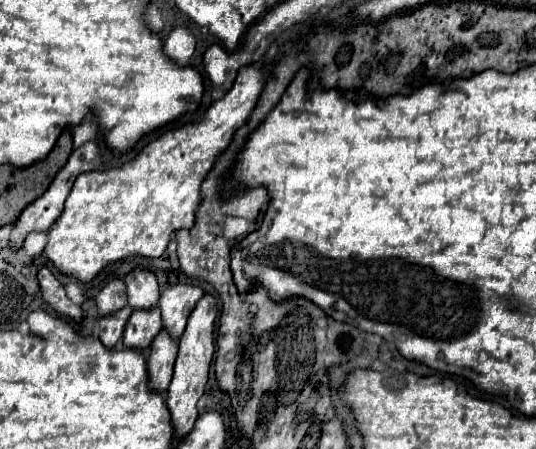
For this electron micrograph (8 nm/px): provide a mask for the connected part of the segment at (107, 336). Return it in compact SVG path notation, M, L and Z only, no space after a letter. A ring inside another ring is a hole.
M126 306L126 308L122 308L120 312L116 312L112 316L100 318L100 322L98 322L98 326L100 326L100 342L106 348L114 348L120 342L126 320L130 318L130 314L132 314L132 310L130 310L130 306Z

